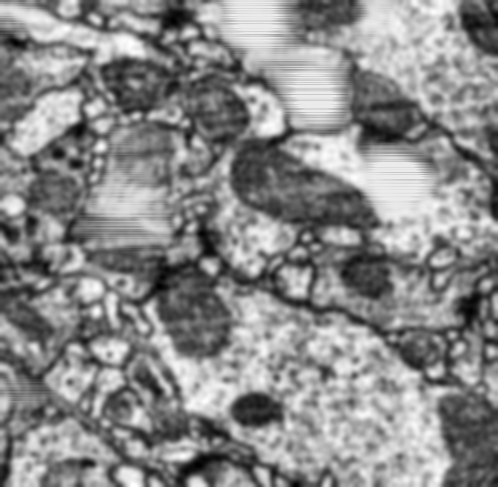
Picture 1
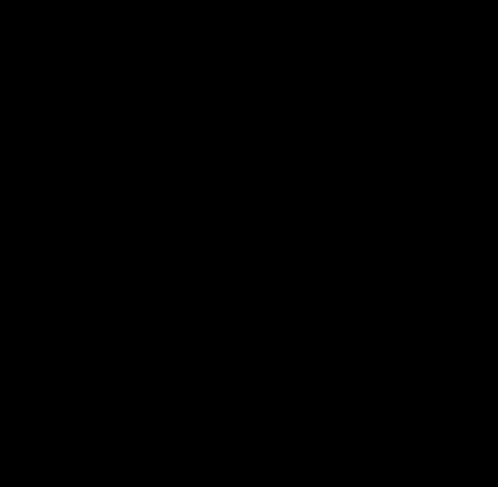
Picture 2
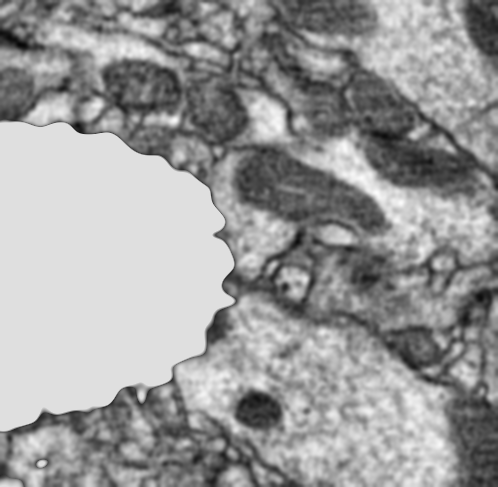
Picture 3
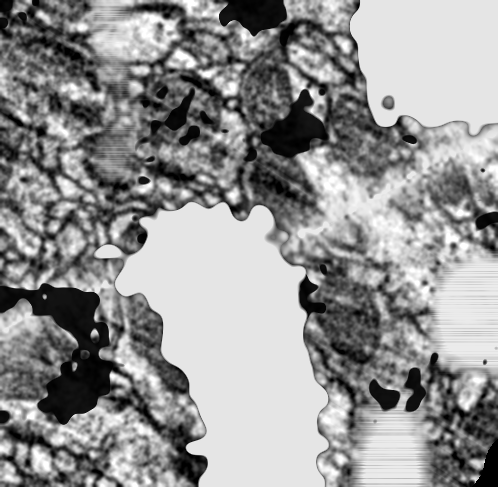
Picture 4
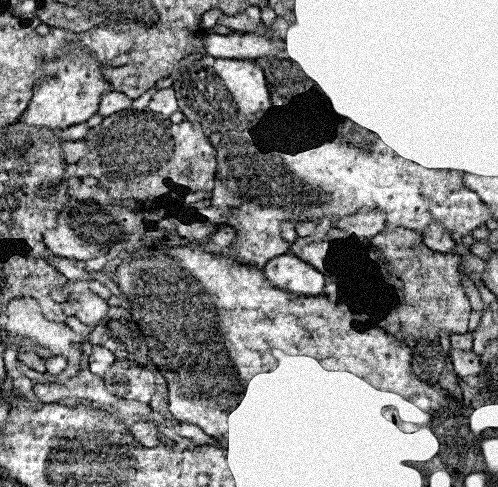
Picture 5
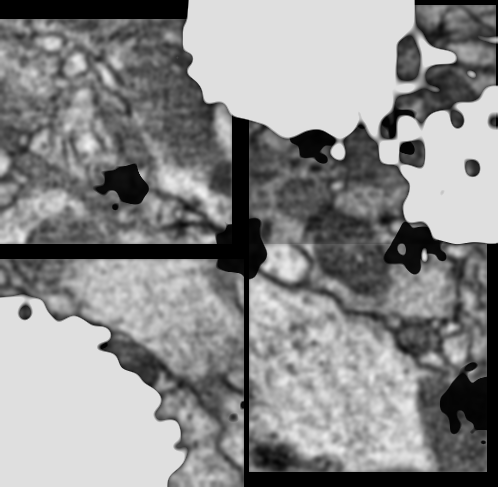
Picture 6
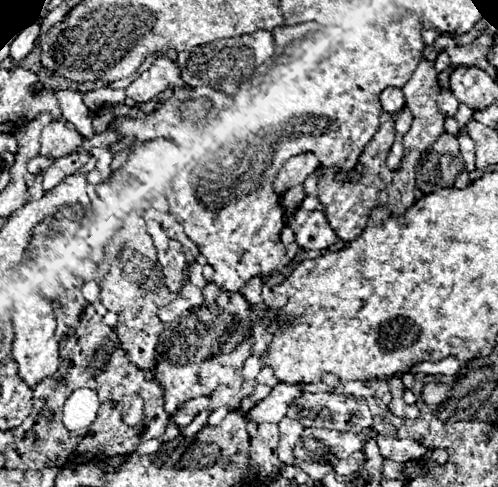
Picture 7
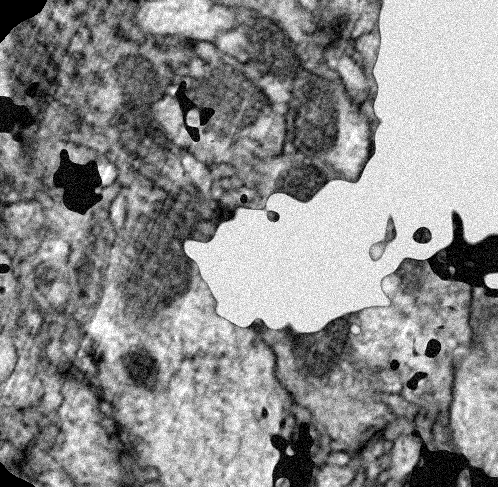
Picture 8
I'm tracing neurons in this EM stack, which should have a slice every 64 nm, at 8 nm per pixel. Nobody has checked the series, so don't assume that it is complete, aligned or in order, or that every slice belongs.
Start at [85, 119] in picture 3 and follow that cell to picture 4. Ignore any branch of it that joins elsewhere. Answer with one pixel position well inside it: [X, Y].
[179, 59]

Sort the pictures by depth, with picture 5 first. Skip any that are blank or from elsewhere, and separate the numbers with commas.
5, 4, 6, 8, 1, 3, 7

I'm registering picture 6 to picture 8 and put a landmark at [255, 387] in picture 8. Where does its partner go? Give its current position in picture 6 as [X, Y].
[338, 332]

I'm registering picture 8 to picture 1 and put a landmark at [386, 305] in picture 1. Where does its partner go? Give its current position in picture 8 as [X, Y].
[311, 380]

